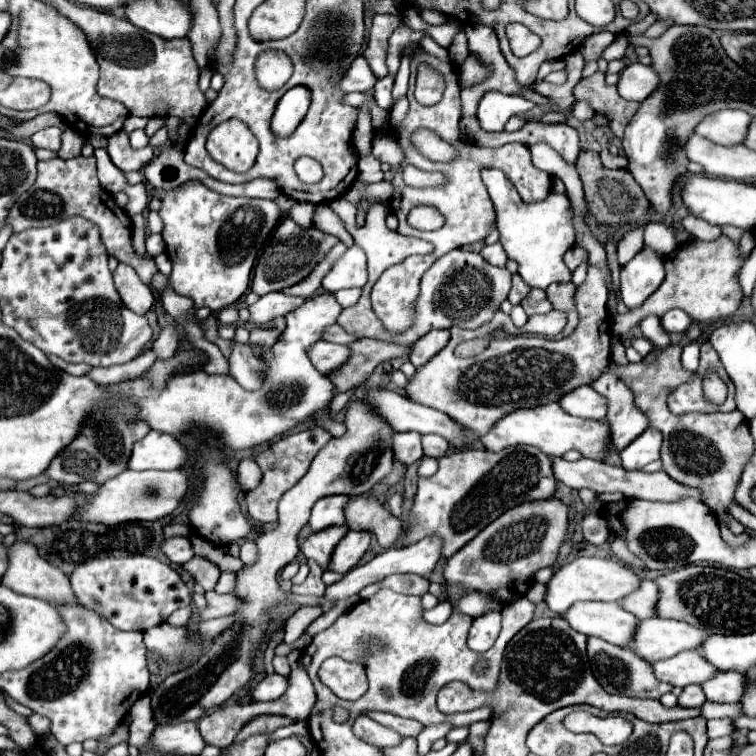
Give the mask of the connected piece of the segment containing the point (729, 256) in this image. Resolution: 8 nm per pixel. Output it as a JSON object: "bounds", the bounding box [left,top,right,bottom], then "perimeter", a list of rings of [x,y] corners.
{"bounds":[612,235,748,337],"perimeter":[[[720,235],[716,241],[690,241],[686,245],[680,245],[676,253],[672,251],[668,255],[668,273],[662,285],[640,305],[630,309],[624,315],[612,317],[612,333],[616,331],[616,337],[626,335],[632,327],[636,327],[644,317],[658,315],[662,317],[666,311],[678,307],[684,309],[694,321],[710,323],[718,319],[730,317],[738,305],[742,303],[742,287],[738,285],[738,275],[748,255],[738,255],[738,243],[728,239],[726,235]]]}

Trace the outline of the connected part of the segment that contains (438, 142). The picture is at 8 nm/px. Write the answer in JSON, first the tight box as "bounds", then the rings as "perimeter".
{"bounds":[410,129,456,161],"perimeter":[[[416,129],[410,135],[410,143],[412,147],[416,147],[424,157],[428,157],[430,161],[452,161],[456,159],[456,149],[446,143],[440,135],[436,135],[434,131],[428,129]]]}

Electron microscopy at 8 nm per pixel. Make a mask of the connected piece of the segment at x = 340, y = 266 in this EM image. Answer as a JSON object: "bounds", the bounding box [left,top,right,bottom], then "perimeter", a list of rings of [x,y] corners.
{"bounds":[322,245,368,293],"perimeter":[[[352,245],[346,255],[342,255],[330,273],[324,277],[322,287],[330,293],[336,293],[340,289],[350,289],[350,287],[364,287],[368,281],[368,271],[366,271],[366,255],[358,245]]]}

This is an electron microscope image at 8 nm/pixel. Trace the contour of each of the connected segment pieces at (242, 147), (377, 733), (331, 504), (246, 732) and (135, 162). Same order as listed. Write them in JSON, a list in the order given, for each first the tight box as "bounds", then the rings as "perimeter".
[{"bounds":[208,119,258,173],"perimeter":[[[228,119],[208,135],[208,153],[230,171],[246,173],[258,155],[258,139],[240,119]]]},{"bounds":[354,715,402,747],"perimeter":[[[360,715],[354,723],[354,733],[364,739],[366,743],[370,745],[376,745],[376,747],[396,747],[402,743],[402,735],[398,735],[394,729],[390,727],[384,727],[376,721],[372,721],[368,715]]]},{"bounds":[310,495,348,531],"perimeter":[[[330,495],[330,497],[322,497],[316,501],[316,505],[312,507],[312,515],[310,515],[310,529],[312,531],[322,531],[330,525],[344,525],[344,505],[346,505],[348,497],[346,495]]]},{"bounds":[236,715,292,743],"perimeter":[[[262,715],[258,719],[252,719],[248,723],[248,727],[242,727],[242,731],[236,735],[236,743],[252,737],[252,735],[260,735],[260,733],[272,733],[276,731],[278,727],[286,727],[290,725],[292,719],[286,719],[286,717],[278,717],[278,715]]]},{"bounds":[108,131,154,173],"perimeter":[[[118,131],[108,139],[108,155],[118,169],[128,173],[128,171],[138,171],[146,163],[150,163],[150,159],[154,157],[154,149],[152,147],[132,149],[126,131]]]}]

